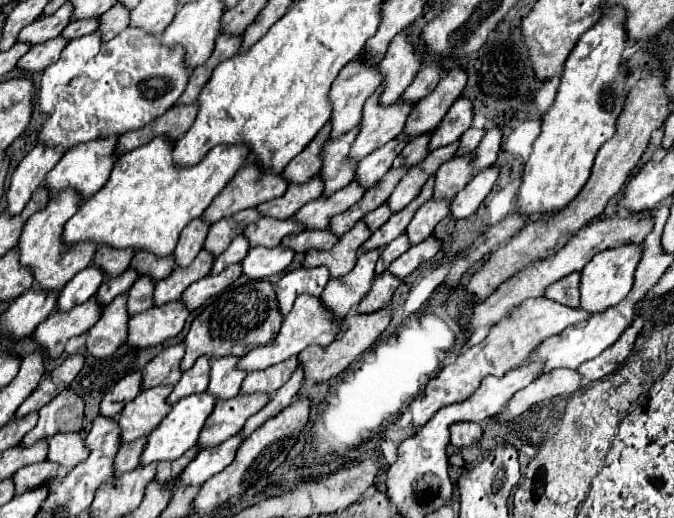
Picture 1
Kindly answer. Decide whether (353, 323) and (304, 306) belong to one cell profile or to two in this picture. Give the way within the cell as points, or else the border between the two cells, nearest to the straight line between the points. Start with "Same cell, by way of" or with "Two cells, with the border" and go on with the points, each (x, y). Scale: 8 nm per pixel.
Two cells, with the border (297, 357), (298, 354), (302, 353), (302, 350), (309, 349), (310, 346), (322, 348), (329, 346), (339, 332), (340, 322)

